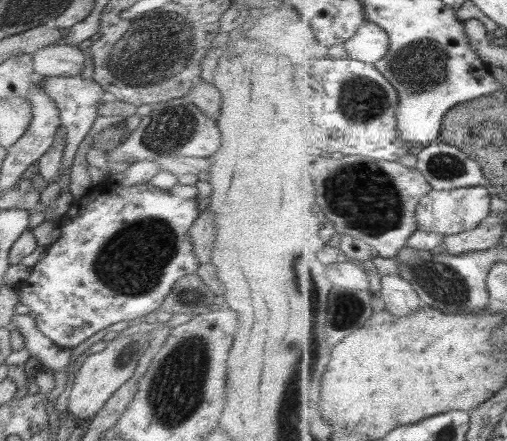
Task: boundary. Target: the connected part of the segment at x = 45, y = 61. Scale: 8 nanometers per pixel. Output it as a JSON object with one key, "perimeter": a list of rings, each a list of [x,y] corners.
{"perimeter":[[[63,42],[45,46],[34,52],[31,57],[32,70],[41,78],[80,75],[86,62],[86,56],[77,45],[67,45]]]}

